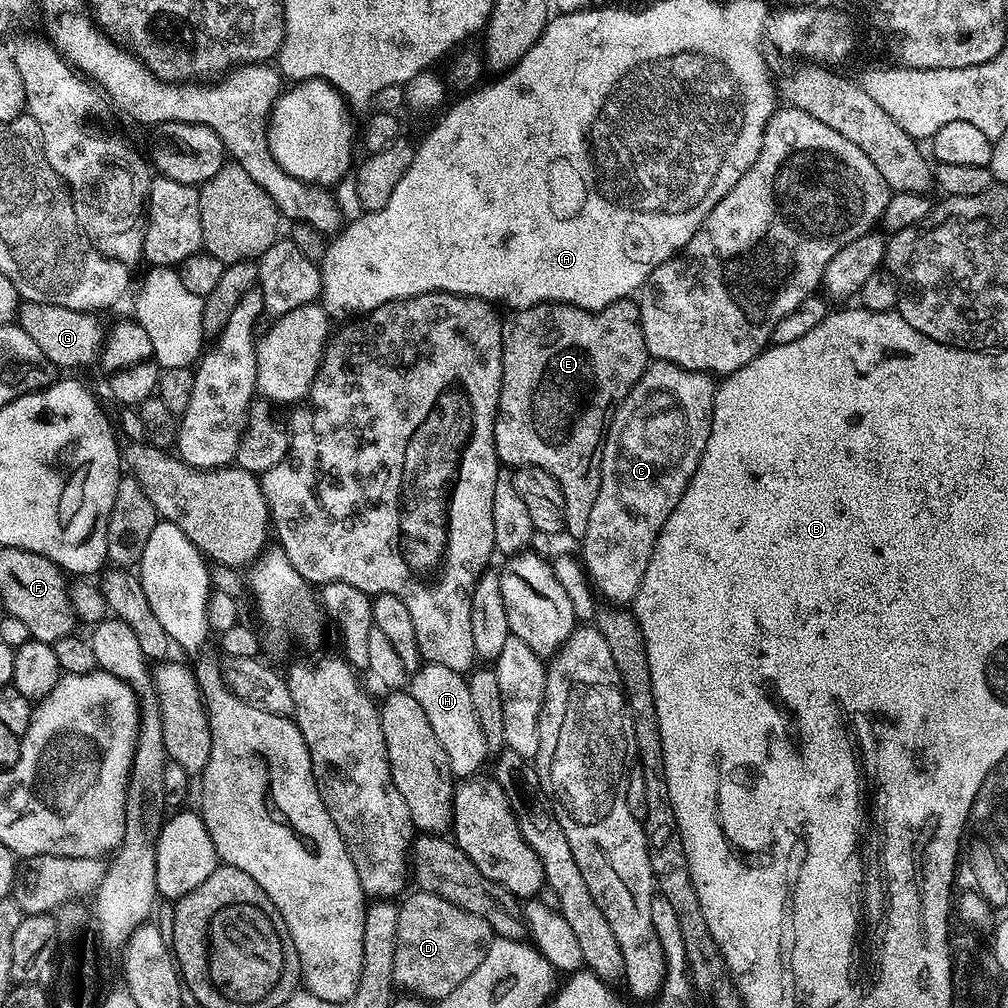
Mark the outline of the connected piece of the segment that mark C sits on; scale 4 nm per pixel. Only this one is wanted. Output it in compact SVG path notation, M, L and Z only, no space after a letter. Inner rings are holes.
M657 360L649 363L648 367L644 369L642 378L638 378L638 382L626 394L626 398L620 401L611 413L610 423L606 429L603 443L604 449L602 450L602 470L600 471L598 499L594 502L594 510L590 510L590 526L586 526L586 534L582 538L582 544L584 544L582 563L589 577L594 581L595 587L599 590L599 593L602 596L604 594L610 599L607 601L616 603L620 606L635 601L636 592L639 590L642 578L646 574L646 566L652 557L652 551L656 545L658 534L662 530L666 518L670 518L674 506L678 506L678 502L682 498L684 491L688 488L688 483L694 474L694 470L698 470L698 462L706 450L706 442L710 438L710 430L712 429L712 407L714 406L715 397L716 384L709 373L688 372L682 366L672 364L668 360Z

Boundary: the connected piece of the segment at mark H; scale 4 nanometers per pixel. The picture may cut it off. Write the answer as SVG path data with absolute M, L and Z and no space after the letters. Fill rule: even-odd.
M424 662L411 673L410 691L418 701L418 706L422 706L422 711L426 713L438 742L442 742L442 750L446 750L453 777L467 778L477 775L483 769L480 767L483 766L484 759L489 759L490 753L482 726L478 726L478 717L474 715L467 679L446 666Z

